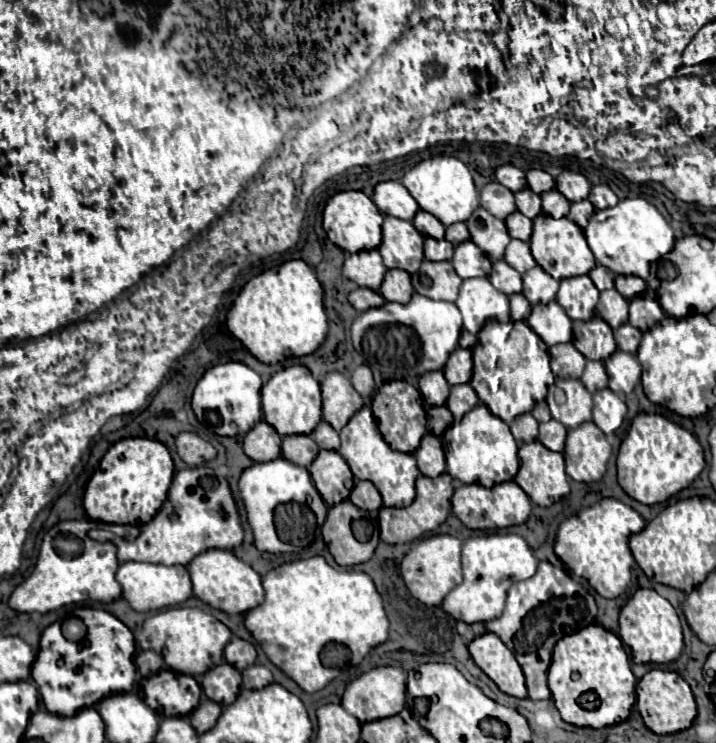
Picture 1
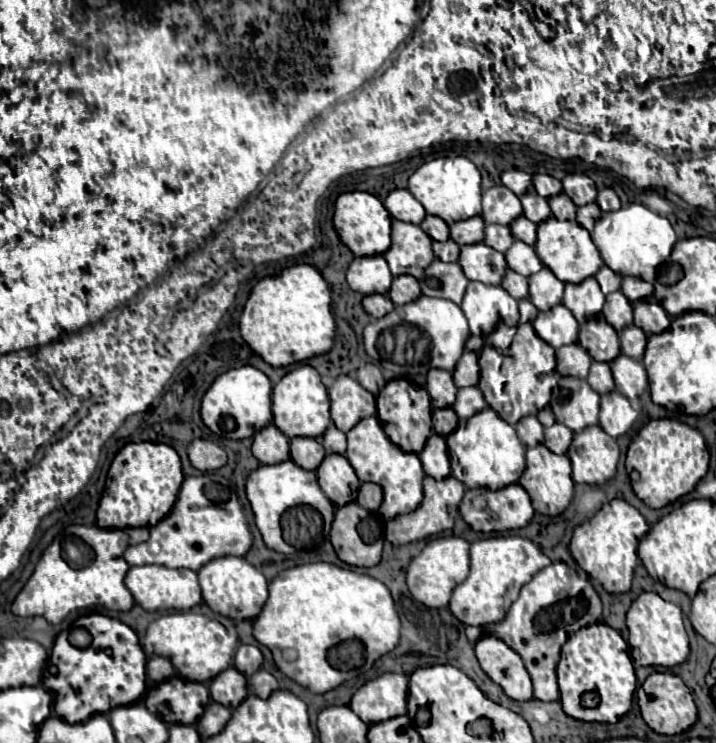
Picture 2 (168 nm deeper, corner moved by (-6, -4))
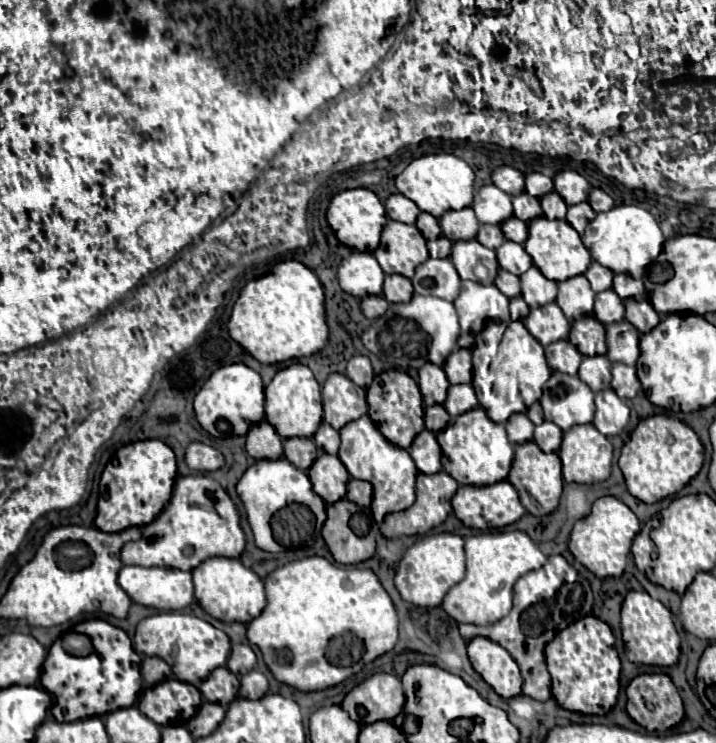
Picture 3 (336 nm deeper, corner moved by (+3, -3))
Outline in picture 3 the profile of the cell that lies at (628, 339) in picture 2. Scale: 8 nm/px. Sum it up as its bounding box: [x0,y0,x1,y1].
[607,320,639,366]

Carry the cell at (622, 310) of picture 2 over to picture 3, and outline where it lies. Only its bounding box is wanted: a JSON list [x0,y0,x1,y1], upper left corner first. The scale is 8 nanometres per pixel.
[595,290,625,326]

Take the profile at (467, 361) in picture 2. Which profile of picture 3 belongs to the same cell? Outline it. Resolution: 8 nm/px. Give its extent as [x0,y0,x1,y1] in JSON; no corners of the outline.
[443,348,471,384]

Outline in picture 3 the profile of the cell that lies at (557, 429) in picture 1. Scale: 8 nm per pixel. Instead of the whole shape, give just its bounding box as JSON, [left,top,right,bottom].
[533,422,563,452]

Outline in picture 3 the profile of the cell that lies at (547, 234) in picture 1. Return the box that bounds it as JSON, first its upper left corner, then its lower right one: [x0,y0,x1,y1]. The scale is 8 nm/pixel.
[525,216,593,282]

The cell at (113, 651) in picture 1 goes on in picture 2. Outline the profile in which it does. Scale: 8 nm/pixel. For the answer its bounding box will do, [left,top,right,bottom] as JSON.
[42,613,146,723]

